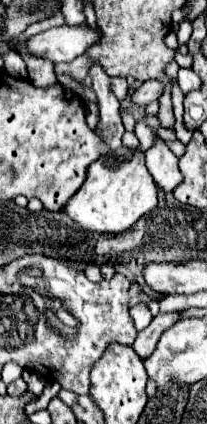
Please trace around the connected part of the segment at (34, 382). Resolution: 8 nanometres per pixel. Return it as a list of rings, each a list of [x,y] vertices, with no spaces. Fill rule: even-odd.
[[[25,370],[21,378],[25,380],[25,384],[29,386],[29,390],[31,390],[33,394],[41,396],[41,392],[43,392],[43,386],[45,386],[45,380],[43,380],[39,374],[35,374],[33,370]]]

